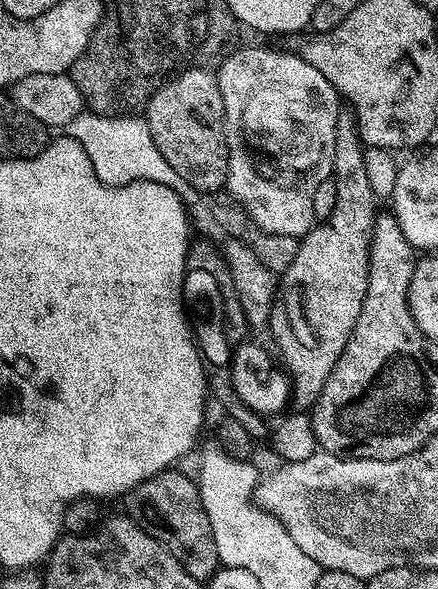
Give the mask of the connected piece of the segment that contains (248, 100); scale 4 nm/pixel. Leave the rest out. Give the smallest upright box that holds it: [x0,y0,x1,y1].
[216,46,340,237]

